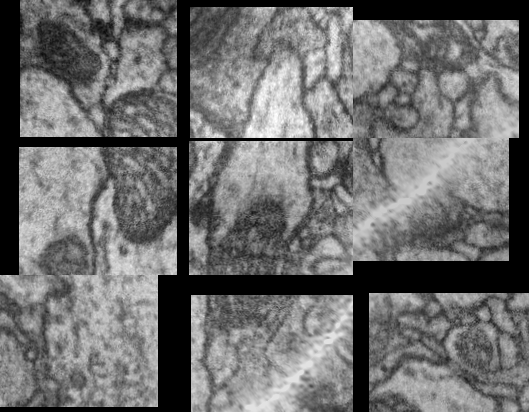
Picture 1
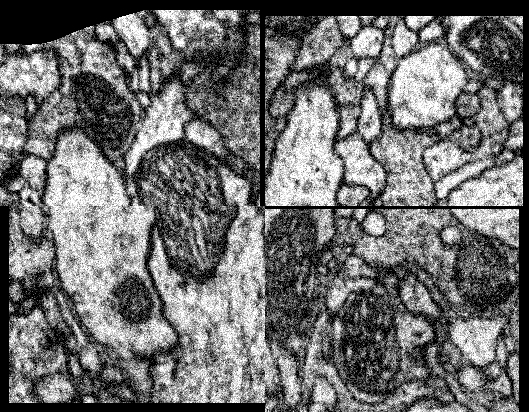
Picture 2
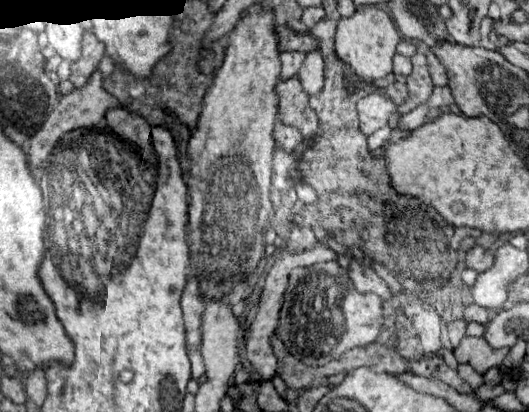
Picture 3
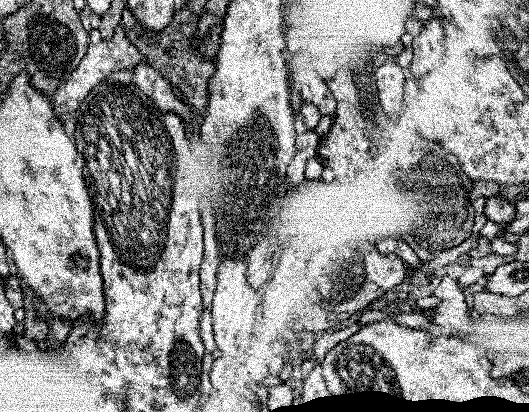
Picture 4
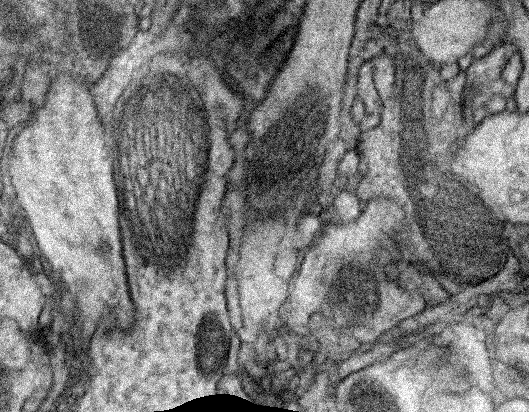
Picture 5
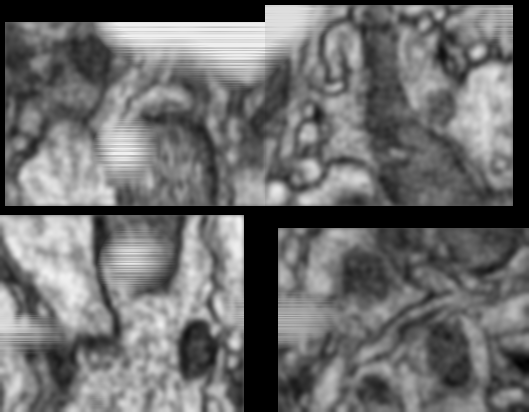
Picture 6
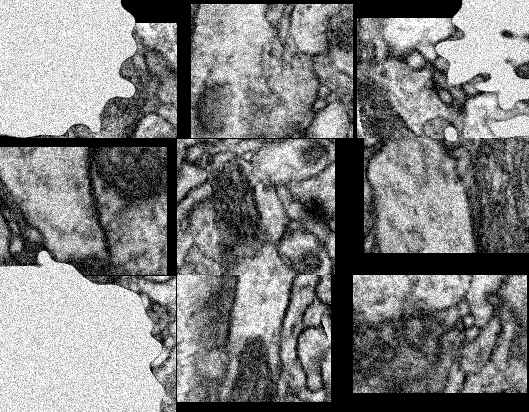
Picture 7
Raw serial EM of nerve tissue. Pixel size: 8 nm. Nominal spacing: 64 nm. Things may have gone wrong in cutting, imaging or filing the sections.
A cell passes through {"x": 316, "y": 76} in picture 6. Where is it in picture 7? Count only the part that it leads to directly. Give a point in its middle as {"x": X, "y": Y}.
{"x": 297, "y": 377}

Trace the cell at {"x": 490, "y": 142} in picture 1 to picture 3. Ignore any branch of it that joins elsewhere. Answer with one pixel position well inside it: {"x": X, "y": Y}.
{"x": 465, "y": 166}

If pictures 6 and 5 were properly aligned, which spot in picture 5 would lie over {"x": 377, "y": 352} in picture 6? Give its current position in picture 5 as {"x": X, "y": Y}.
{"x": 371, "y": 360}

